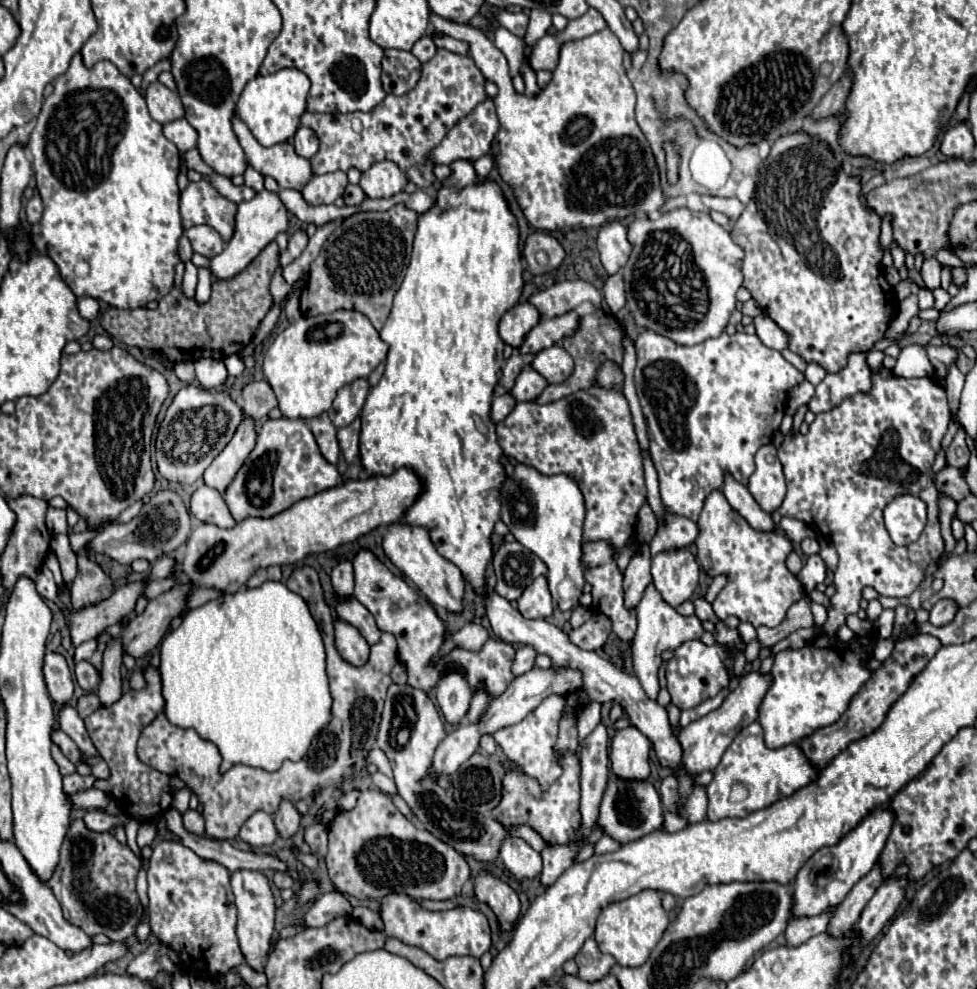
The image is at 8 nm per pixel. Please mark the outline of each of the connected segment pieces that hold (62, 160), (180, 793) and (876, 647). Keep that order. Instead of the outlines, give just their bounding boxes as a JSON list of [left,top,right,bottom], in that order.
[[29,53,183,309],[172,787,191,814],[871,639,895,661]]

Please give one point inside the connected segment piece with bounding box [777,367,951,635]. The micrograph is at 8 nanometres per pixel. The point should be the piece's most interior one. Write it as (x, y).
(854, 459)

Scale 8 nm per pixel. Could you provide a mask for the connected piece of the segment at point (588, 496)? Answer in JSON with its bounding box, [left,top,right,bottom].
[497,387,647,551]

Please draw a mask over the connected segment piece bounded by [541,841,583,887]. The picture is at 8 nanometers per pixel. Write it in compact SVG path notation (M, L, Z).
M581 841L571 843L571 845L549 845L543 849L543 873L541 873L541 883L543 885L553 885L557 877L573 865L573 859L577 851L583 847Z

